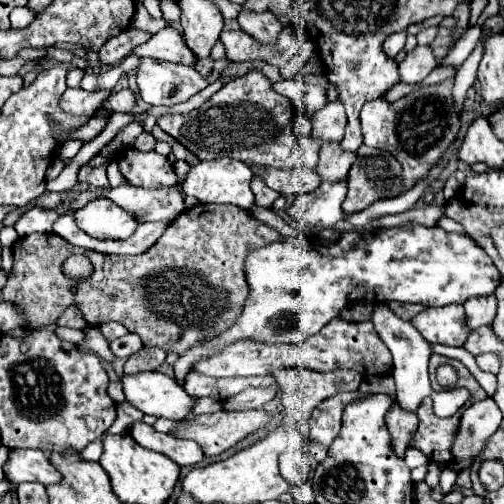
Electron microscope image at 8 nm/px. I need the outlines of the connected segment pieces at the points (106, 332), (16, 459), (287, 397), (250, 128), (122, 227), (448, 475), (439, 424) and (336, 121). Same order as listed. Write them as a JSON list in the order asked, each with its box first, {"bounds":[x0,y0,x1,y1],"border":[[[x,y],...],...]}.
[{"bounds":[101,322,129,342],"border":[[[107,322],[107,324],[101,326],[101,332],[103,332],[103,336],[111,342],[111,340],[115,340],[115,338],[119,338],[119,336],[125,336],[129,330],[127,330],[123,324],[119,324],[119,322]]]},{"bounds":[3,448,61,486],"border":[[[9,448],[9,458],[3,464],[3,472],[11,484],[41,482],[49,486],[61,480],[59,472],[51,466],[47,456],[33,448]]]},{"bounds":[271,368,363,418],"border":[[[277,368],[275,372],[271,372],[271,376],[275,378],[275,382],[277,382],[277,386],[279,386],[281,394],[283,394],[281,396],[283,406],[287,408],[287,412],[293,418],[309,418],[313,408],[321,400],[325,400],[325,398],[329,398],[329,396],[333,396],[337,392],[343,392],[343,390],[353,392],[353,390],[359,388],[359,384],[363,380],[363,376],[359,372],[341,370],[341,368],[335,370],[335,372],[311,372],[307,368]]]},{"bounds":[157,68,303,208],"border":[[[255,68],[235,82],[225,84],[199,110],[191,110],[189,114],[163,114],[159,116],[157,124],[185,148],[189,148],[199,160],[231,156],[249,164],[254,174],[251,190],[255,194],[255,204],[271,208],[280,195],[271,190],[263,179],[259,179],[259,168],[293,168],[303,164],[299,158],[291,158],[291,150],[297,140],[293,130],[295,114],[297,108],[291,98],[275,92],[267,76]]]},{"bounds":[75,198,139,240],"border":[[[107,198],[91,200],[87,206],[79,208],[75,214],[77,226],[93,238],[99,240],[123,240],[139,228],[139,220],[133,212],[123,212],[117,204]]]},{"bounds":[439,467,457,494],"border":[[[445,467],[440,475],[439,485],[442,488],[444,494],[448,494],[453,490],[453,486],[456,483],[457,472],[450,467]]]},{"bounds":[411,398,459,464],"border":[[[431,398],[423,400],[423,404],[417,410],[417,416],[419,416],[419,428],[411,440],[411,446],[427,454],[429,460],[449,464],[453,460],[451,444],[459,426],[459,416],[449,418],[435,416]]]},{"bounds":[313,100,345,144],"border":[[[339,100],[329,102],[325,108],[321,108],[315,116],[313,116],[313,128],[315,128],[315,136],[319,134],[323,144],[331,142],[331,140],[341,140],[343,138],[343,130],[345,130],[345,108],[343,104],[339,104]]]}]

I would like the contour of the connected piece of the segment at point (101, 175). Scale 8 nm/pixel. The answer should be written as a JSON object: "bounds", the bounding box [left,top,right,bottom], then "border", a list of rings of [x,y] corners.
{"bounds":[77,154,109,188],"border":[[[101,154],[93,156],[87,164],[83,164],[83,166],[79,168],[77,180],[79,180],[79,182],[87,182],[87,184],[91,184],[91,186],[107,188],[107,186],[109,186],[109,180],[107,180],[107,158],[101,156]]]}

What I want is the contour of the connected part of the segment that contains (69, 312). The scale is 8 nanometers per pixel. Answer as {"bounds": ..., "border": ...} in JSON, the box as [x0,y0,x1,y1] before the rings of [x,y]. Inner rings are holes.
{"bounds":[57,306,87,330],"border":[[[69,306],[65,310],[65,314],[57,320],[57,324],[69,326],[69,328],[79,328],[79,330],[83,330],[87,326],[87,322],[83,320],[83,314],[79,314],[79,308],[75,308],[75,306]]]}

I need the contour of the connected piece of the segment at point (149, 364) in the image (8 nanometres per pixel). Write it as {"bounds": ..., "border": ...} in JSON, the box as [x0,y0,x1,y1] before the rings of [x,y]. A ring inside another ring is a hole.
{"bounds":[125,348,165,372],"border":[[[141,348],[129,360],[125,362],[125,372],[143,372],[143,370],[159,370],[159,366],[165,362],[165,350],[161,348]]]}

